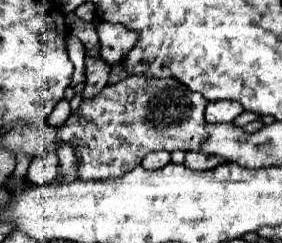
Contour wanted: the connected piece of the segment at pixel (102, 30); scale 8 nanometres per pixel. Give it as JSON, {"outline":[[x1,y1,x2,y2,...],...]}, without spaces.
{"outline":[[98,21,96,25,98,39,100,39,100,49,102,49,102,59,108,65,120,63,120,59,126,55,128,49,134,47,136,43,136,33,128,31,124,25,114,25,106,21]]}

